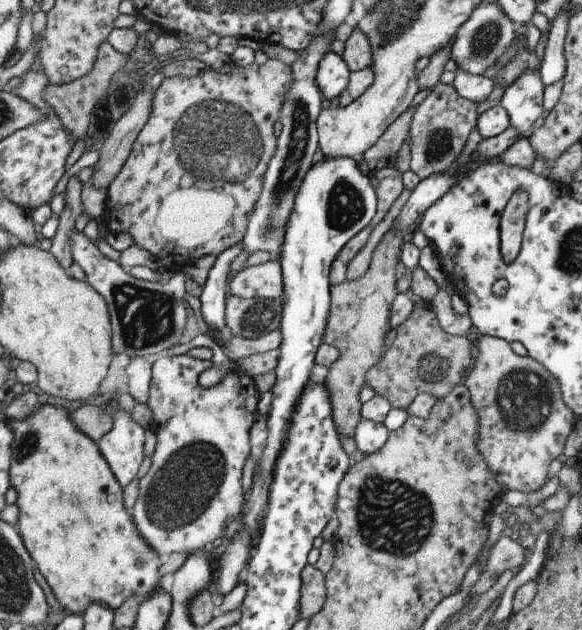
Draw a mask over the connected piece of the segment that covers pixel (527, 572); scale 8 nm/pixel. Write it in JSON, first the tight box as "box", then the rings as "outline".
{"box":[499,534,549,600],"outline":[[[548,534],[538,535],[529,561],[523,565],[522,570],[517,571],[518,575],[514,579],[508,580],[507,586],[499,596],[501,600],[513,600],[516,589],[530,580],[537,579],[537,574],[540,574],[546,558],[547,540],[549,540]]]}

